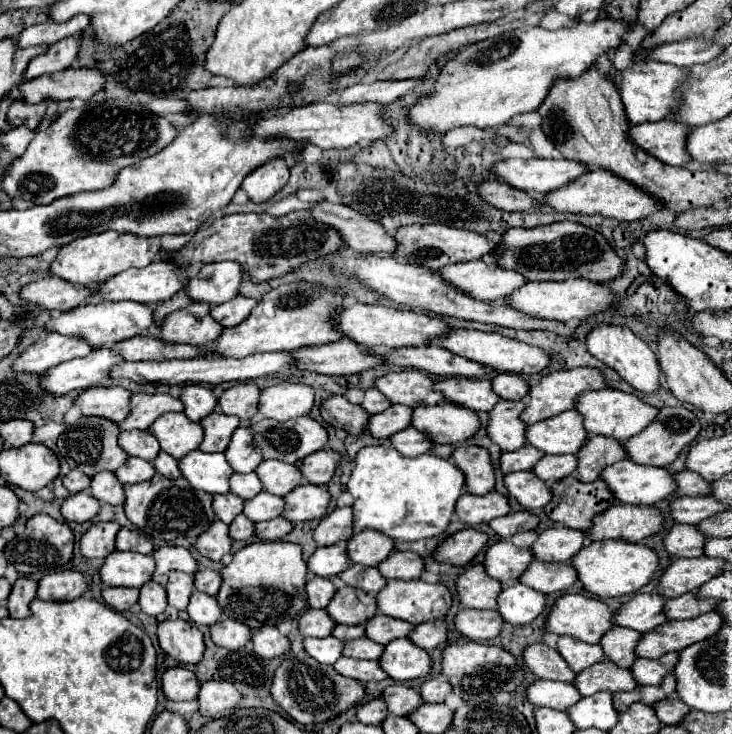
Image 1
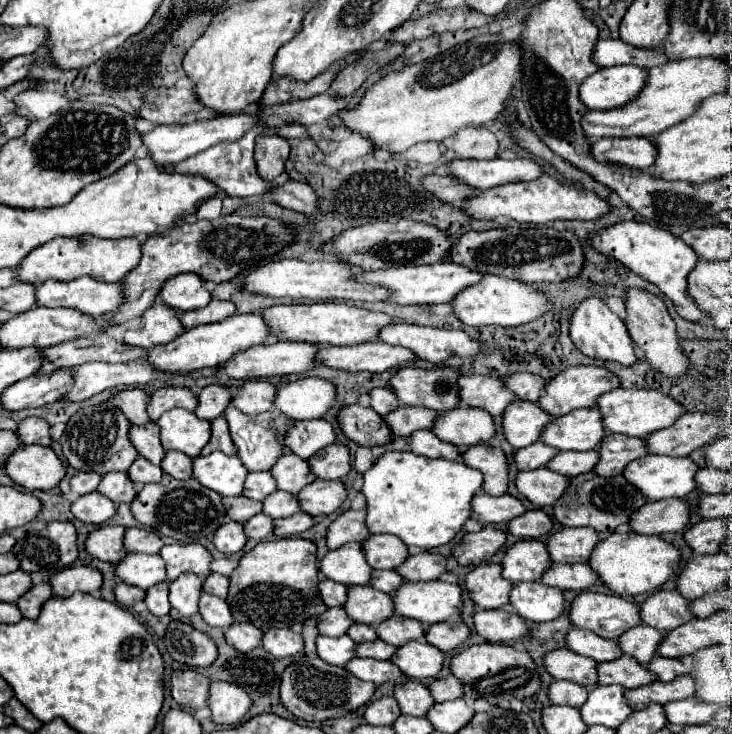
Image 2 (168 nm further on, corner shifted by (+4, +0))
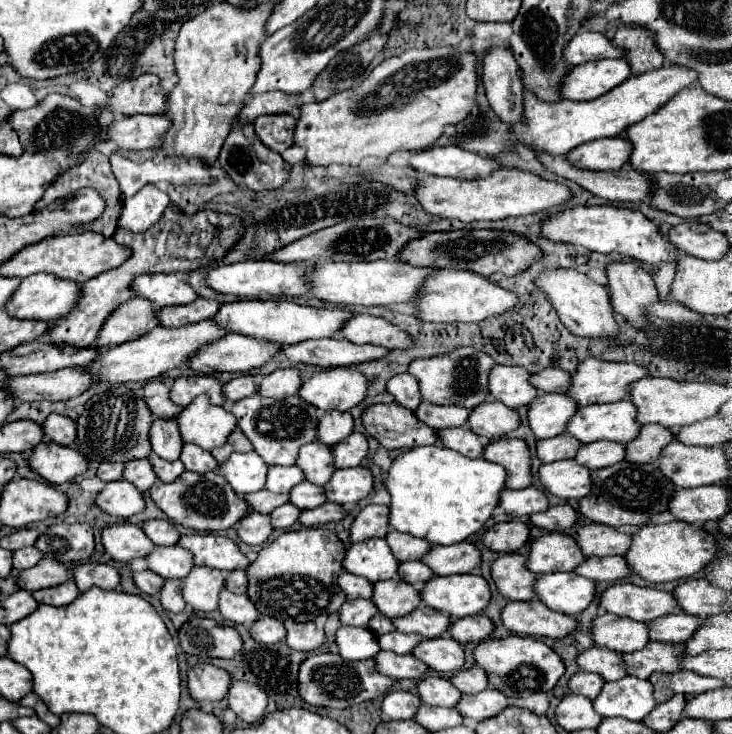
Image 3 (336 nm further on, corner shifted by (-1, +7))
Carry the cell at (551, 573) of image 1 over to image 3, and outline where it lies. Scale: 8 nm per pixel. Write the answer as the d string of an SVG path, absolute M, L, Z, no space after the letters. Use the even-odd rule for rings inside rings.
M607 556L607 558L587 558L577 574L595 580L595 582L615 582L631 574L631 568L623 556Z

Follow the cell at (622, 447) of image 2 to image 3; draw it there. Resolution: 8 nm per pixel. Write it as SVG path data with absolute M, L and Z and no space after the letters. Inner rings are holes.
M647 424L641 428L635 440L625 444L627 460L633 460L637 464L657 460L661 456L661 450L673 440L675 440L675 434L669 428L661 424Z

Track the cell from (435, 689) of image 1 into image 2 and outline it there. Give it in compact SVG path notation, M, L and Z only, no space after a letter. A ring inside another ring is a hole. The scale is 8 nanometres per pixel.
M446 677L446 679L436 679L430 687L430 693L434 697L436 703L442 703L442 701L450 701L450 699L458 699L462 697L462 687L460 687L460 681L456 677Z

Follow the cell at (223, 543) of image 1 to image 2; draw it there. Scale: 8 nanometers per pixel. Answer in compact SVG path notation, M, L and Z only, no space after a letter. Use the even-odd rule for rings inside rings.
M228 521L226 525L222 525L216 533L214 533L214 539L212 539L214 547L224 553L224 555L232 555L232 553L238 553L242 551L244 543L246 543L246 535L244 535L244 529L240 523L236 521Z

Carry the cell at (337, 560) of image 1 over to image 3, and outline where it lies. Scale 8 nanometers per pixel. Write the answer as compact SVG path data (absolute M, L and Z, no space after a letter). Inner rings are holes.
M373 538L361 544L353 544L347 550L345 570L351 574L365 576L371 582L379 582L397 576L399 560L391 554L391 548L385 538Z

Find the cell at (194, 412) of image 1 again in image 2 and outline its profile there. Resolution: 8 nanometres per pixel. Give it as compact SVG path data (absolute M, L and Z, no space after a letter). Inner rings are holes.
M208 385L198 393L198 407L196 407L194 415L198 419L214 419L216 415L224 413L230 399L232 399L232 395L230 395L228 387Z

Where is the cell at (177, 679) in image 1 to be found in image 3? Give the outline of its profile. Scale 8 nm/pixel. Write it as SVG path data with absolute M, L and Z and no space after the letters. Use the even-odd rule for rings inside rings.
M199 664L189 670L189 692L195 700L219 702L227 696L231 688L231 674L213 664Z

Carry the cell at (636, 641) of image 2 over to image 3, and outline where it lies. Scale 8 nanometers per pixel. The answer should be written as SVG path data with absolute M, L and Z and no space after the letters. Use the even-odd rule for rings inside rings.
M687 612L669 614L649 624L651 626L649 638L657 642L685 642L701 628L701 624L703 620L699 616L691 616Z

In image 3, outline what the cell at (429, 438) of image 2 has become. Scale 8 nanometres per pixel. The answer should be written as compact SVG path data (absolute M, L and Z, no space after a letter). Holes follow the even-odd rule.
M469 426L443 428L443 430L437 430L437 434L439 434L443 446L461 452L467 458L479 458L479 456L483 456L485 442Z

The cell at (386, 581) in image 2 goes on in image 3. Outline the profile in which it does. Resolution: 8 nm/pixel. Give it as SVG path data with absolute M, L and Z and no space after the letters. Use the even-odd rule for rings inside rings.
M403 562L399 566L399 576L405 578L415 588L423 590L425 584L433 578L433 570L427 564L423 564L423 562Z

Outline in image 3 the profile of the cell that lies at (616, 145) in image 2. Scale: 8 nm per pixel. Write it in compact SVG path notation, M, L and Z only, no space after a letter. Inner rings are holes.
M617 136L585 142L573 148L567 160L581 170L619 170L625 166L625 156L629 156L629 148L625 148L625 140Z

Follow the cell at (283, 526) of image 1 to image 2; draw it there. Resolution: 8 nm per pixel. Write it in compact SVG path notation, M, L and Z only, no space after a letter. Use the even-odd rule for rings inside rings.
M300 511L290 517L274 519L274 535L276 537L292 537L292 535L298 535L298 533L310 529L310 525L314 525L312 517Z

